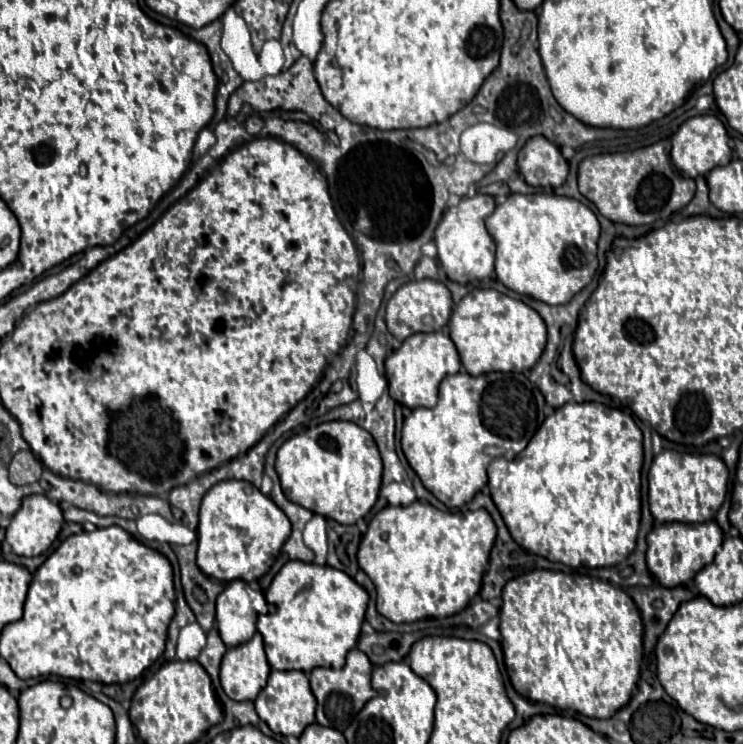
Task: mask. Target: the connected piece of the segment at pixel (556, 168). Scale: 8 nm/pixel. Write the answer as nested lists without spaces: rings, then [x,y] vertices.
[[[533,136],[519,152],[519,172],[531,186],[561,186],[569,174],[569,164],[559,146],[545,136]]]

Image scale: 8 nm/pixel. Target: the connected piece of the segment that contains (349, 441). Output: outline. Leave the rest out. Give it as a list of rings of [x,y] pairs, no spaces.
[[[323,422],[291,436],[279,450],[275,470],[285,496],[339,524],[355,524],[377,502],[383,464],[369,432],[353,422]]]

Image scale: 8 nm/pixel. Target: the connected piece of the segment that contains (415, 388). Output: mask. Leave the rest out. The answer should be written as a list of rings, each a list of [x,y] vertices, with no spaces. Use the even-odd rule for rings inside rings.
[[[423,332],[409,336],[387,360],[385,360],[385,378],[389,382],[389,394],[395,402],[405,404],[407,408],[433,408],[437,404],[439,382],[447,374],[457,374],[461,368],[459,352],[453,340],[443,332]]]

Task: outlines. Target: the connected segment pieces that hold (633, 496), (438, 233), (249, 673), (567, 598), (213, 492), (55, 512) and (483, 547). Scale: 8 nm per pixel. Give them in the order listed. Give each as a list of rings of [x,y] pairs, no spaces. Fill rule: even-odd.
[[[569,402],[557,408],[517,460],[495,458],[487,468],[491,498],[513,540],[533,554],[573,568],[615,566],[625,560],[635,550],[641,520],[641,442],[643,436],[635,420],[617,408],[597,402]]]
[[[475,194],[473,198],[461,198],[459,204],[447,208],[437,230],[435,230],[435,246],[437,258],[443,266],[445,274],[459,284],[467,284],[473,280],[485,280],[493,274],[495,260],[495,240],[485,228],[485,218],[495,210],[495,200],[489,194]]]
[[[259,632],[249,642],[231,646],[221,662],[221,686],[233,700],[255,700],[267,684],[271,666],[263,652]]]
[[[533,570],[529,574],[513,578],[513,580],[509,580],[509,584],[505,584],[499,620],[501,620],[499,630],[501,630],[501,646],[503,646],[503,654],[505,654],[505,666],[507,666],[513,688],[523,698],[527,698],[531,702],[545,702],[545,704],[551,704],[561,710],[575,710],[575,712],[591,716],[591,718],[611,718],[619,708],[623,708],[629,702],[631,692],[639,680],[639,664],[643,658],[643,642],[641,642],[643,622],[641,622],[641,614],[639,614],[635,602],[621,588],[617,588],[609,582],[597,580],[597,578],[589,578],[589,576],[565,574],[565,572],[555,572],[555,570]]]
[[[223,480],[215,484],[201,502],[197,526],[197,566],[221,582],[261,578],[275,562],[281,546],[289,538],[289,518],[273,500],[261,494],[251,482]]]
[[[31,494],[21,500],[19,510],[13,514],[7,526],[5,540],[9,542],[13,552],[19,556],[39,556],[53,544],[53,540],[61,530],[61,524],[63,524],[63,512],[59,504],[51,502],[45,494]]]
[[[415,500],[409,506],[385,506],[369,522],[361,538],[357,560],[377,588],[377,610],[391,622],[415,622],[419,618],[443,618],[461,612],[481,590],[481,578],[489,564],[489,552],[497,538],[497,526],[485,508],[475,512],[443,512],[429,502]]]

